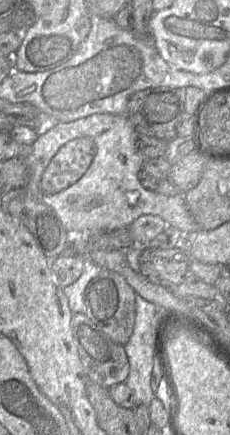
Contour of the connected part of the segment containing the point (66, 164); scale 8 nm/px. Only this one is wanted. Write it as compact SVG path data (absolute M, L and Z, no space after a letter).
M98 113L68 123L58 122L39 134L32 151L23 157L30 171L24 188L32 197L51 207L67 231L95 234L128 228L141 215L158 215L167 225L178 228L183 234L197 231L199 227L183 195L163 195L141 184L138 173L145 160L137 152L137 136L126 115Z

